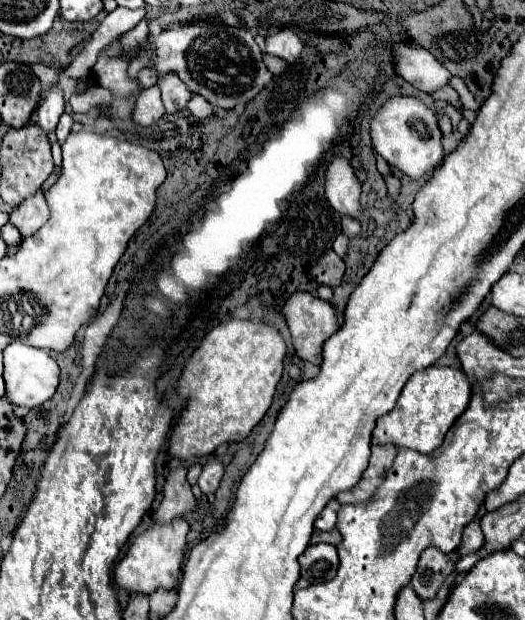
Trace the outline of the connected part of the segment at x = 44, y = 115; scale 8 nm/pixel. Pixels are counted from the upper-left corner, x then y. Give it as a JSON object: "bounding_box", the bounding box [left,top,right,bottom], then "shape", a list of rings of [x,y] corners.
{"bounding_box":[37,86,63,134],"shape":[[[55,86],[53,92],[49,94],[49,98],[41,104],[41,108],[39,108],[39,112],[37,112],[37,116],[39,116],[37,126],[39,126],[45,134],[49,134],[49,132],[55,130],[61,114],[63,114],[63,94],[61,94],[59,86]]]}

